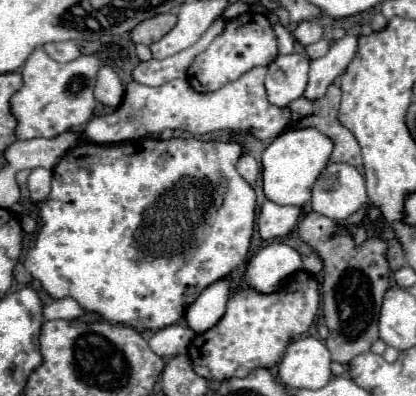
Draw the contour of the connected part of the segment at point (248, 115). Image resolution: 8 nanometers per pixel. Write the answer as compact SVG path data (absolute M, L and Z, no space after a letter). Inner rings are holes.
M256 66L236 82L230 82L224 88L208 94L194 92L186 80L170 80L156 88L130 82L126 86L120 106L110 114L94 116L88 122L84 134L96 144L118 144L126 140L138 140L148 134L158 134L166 128L192 132L196 136L214 130L242 130L260 140L270 140L276 138L288 126L290 110L272 106L268 102L264 76L266 68Z

